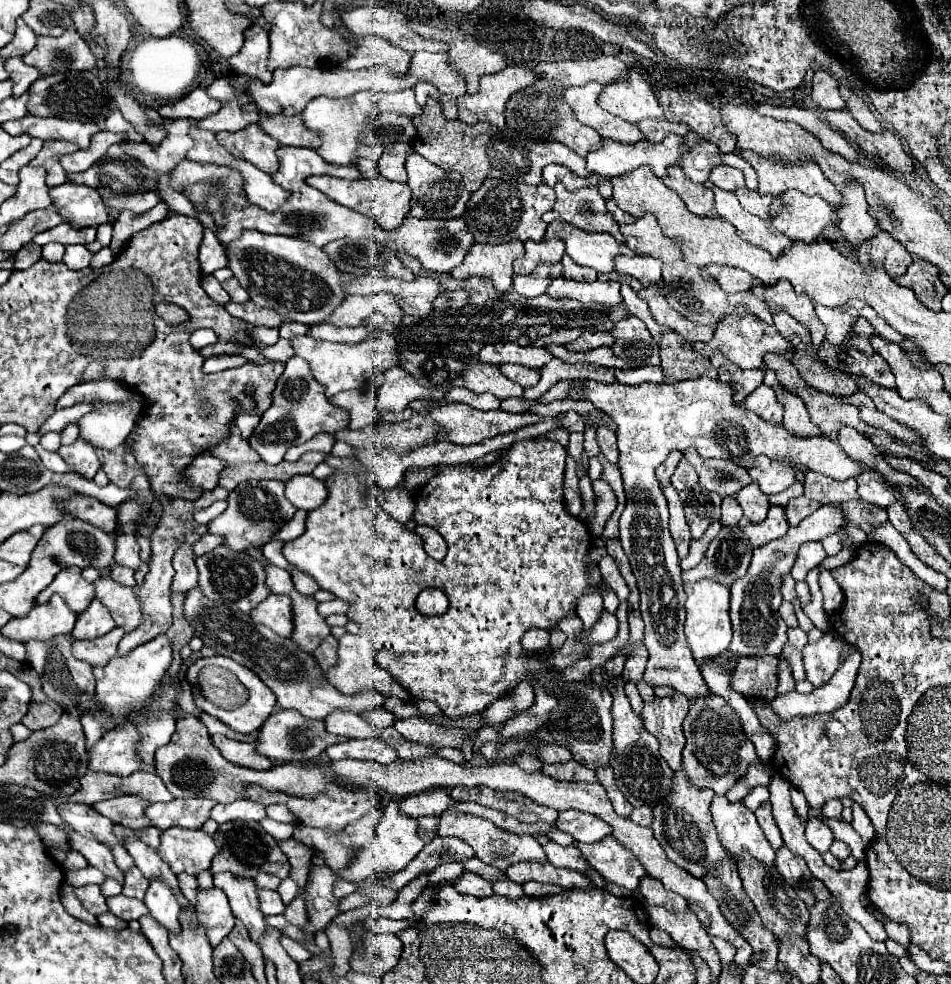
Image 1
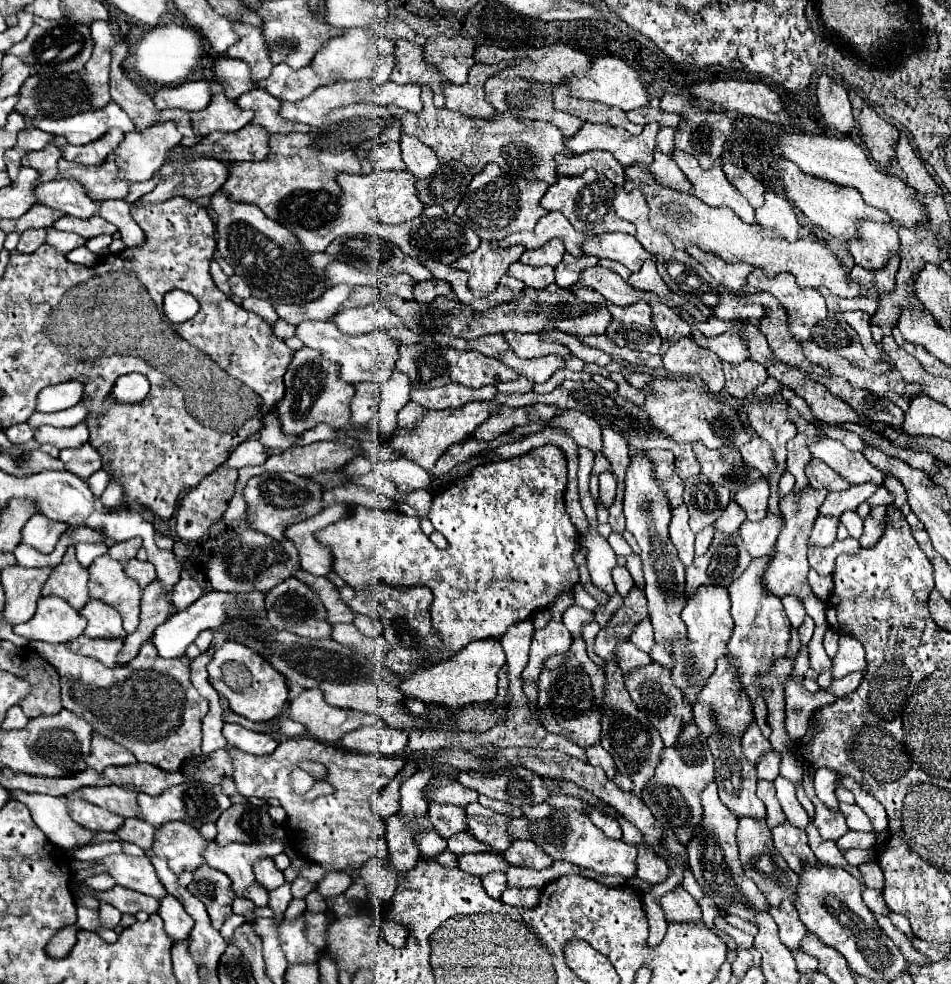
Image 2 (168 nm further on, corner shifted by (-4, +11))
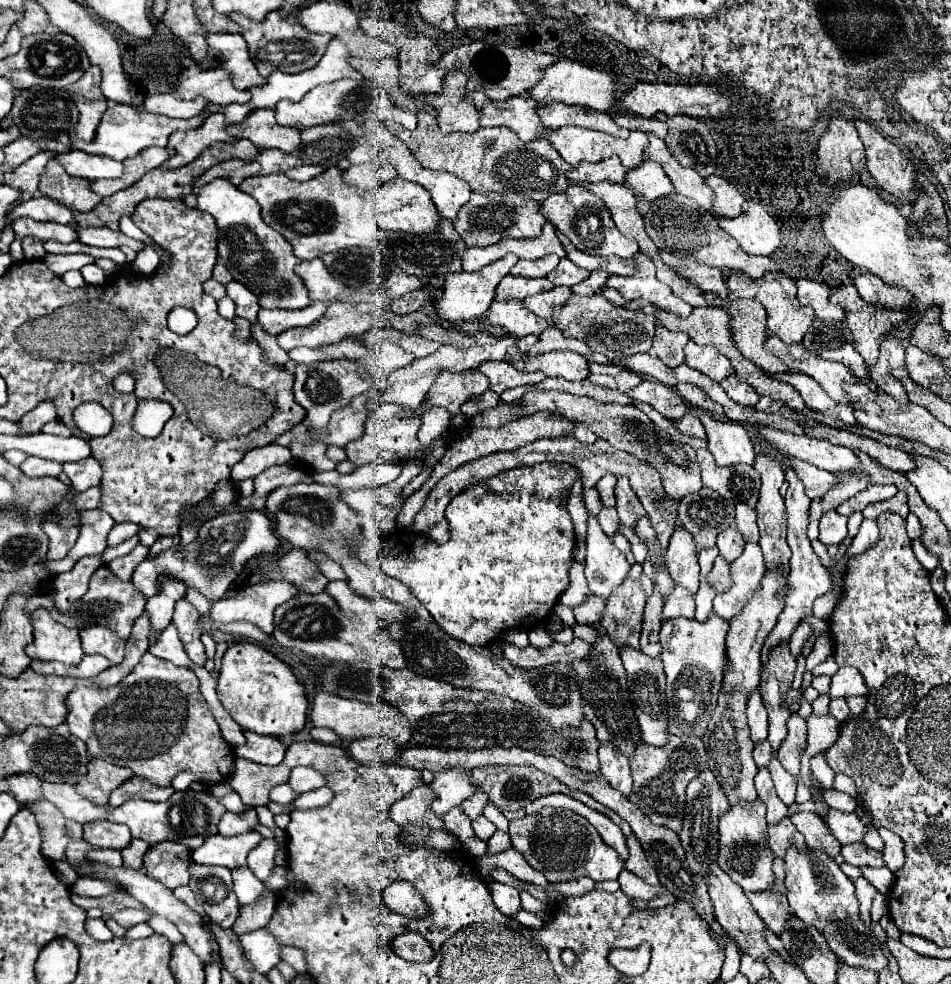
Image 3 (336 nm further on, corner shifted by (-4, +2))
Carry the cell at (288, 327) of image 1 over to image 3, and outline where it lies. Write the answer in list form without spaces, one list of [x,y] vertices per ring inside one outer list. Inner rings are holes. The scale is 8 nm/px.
[[[314,301],[312,305],[298,309],[298,311],[284,311],[284,309],[260,309],[258,311],[258,323],[262,325],[262,329],[270,335],[280,335],[282,331],[290,329],[290,327],[306,327],[314,321],[318,321],[324,311],[326,311],[328,303],[322,301]]]

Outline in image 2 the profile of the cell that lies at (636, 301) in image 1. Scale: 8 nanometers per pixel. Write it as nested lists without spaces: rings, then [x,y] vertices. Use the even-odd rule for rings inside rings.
[[[652,300],[650,308],[652,308],[652,322],[664,340],[674,342],[682,336],[690,336],[690,324],[680,314],[676,314],[670,306]]]

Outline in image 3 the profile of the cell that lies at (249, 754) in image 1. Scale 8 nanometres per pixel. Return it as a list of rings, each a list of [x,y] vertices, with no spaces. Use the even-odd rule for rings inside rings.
[[[244,731],[244,735],[246,735],[246,745],[234,747],[236,757],[246,757],[260,765],[280,765],[282,763],[286,747],[282,745],[280,739],[250,733],[250,731]]]

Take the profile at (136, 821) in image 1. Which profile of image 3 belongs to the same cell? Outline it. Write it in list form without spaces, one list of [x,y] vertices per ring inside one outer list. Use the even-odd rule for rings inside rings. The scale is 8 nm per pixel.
[[[42,781],[42,795],[50,803],[54,803],[66,819],[72,819],[78,823],[94,823],[94,821],[106,819],[108,805],[98,807],[88,799],[82,799],[72,785],[52,785]]]

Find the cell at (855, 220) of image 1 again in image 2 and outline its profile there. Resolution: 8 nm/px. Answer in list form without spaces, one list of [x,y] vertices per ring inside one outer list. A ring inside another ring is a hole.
[[[858,220],[856,222],[856,238],[848,240],[848,250],[854,256],[856,264],[874,268],[886,264],[890,258],[890,250],[900,248],[898,228],[886,222],[870,222]]]

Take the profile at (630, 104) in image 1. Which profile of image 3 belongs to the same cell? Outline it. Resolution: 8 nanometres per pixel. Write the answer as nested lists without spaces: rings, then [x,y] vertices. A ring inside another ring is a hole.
[[[560,57],[556,63],[546,67],[542,79],[528,91],[528,95],[540,107],[558,101],[558,103],[564,103],[564,105],[582,105],[582,107],[590,107],[590,109],[596,109],[596,111],[604,111],[604,113],[612,111],[616,93],[618,93],[616,91],[616,81],[610,77],[610,73],[590,69],[582,63],[570,61],[566,57]]]

